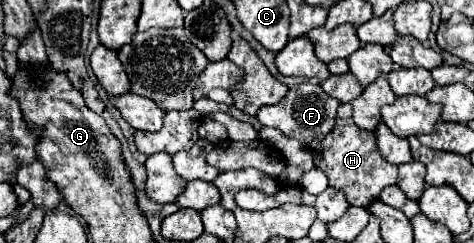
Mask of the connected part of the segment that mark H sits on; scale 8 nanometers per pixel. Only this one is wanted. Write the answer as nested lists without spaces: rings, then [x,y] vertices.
[[[350,104],[338,106],[334,128],[326,134],[322,144],[314,150],[314,166],[328,176],[330,186],[344,192],[348,204],[352,206],[368,206],[372,198],[376,198],[386,186],[392,186],[398,180],[398,166],[386,162],[380,156],[374,132],[360,130],[352,122]]]

